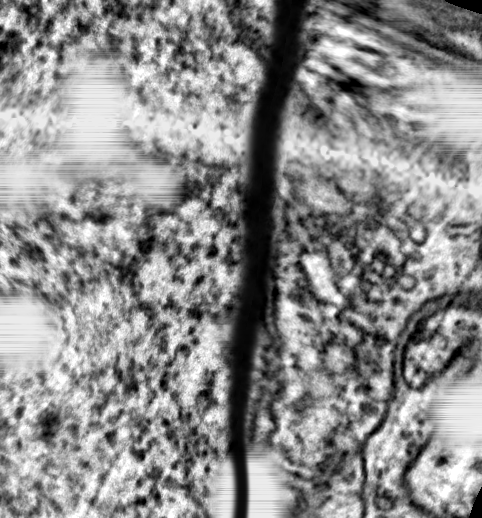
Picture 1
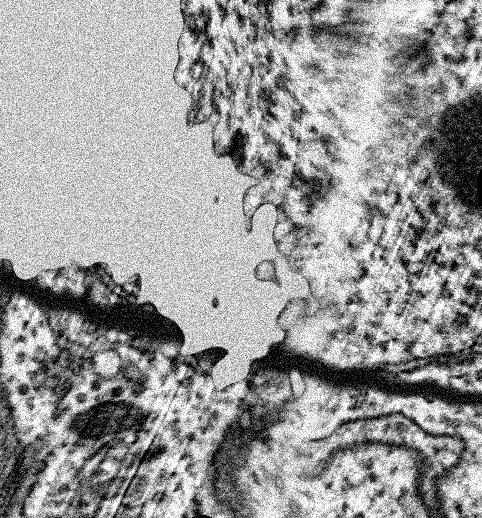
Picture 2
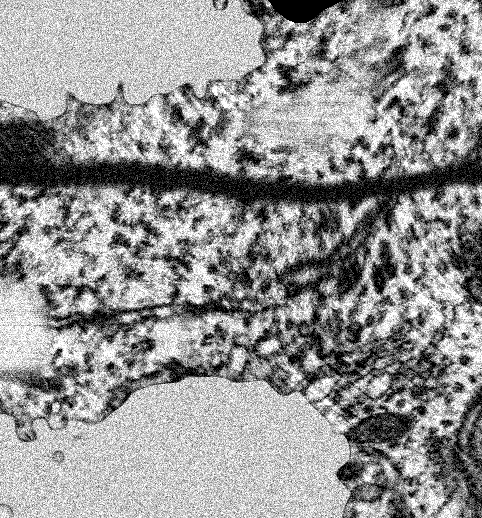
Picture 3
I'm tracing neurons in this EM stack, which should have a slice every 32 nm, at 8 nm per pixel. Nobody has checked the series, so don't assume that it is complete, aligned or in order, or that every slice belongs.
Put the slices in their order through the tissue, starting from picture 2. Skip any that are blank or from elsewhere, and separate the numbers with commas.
2, 3, 1

